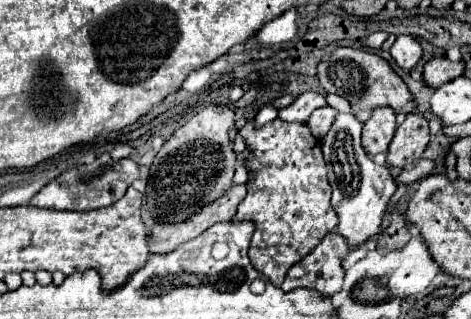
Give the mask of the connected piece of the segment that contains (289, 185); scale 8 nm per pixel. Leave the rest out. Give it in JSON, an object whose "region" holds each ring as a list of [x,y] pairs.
{"region":[[[281,119],[263,125],[259,131],[253,127],[253,121],[247,121],[239,133],[255,153],[253,161],[247,161],[247,167],[255,171],[257,177],[249,183],[247,197],[239,203],[233,221],[255,223],[251,263],[279,287],[289,267],[311,253],[321,239],[337,227],[321,143],[311,135],[305,123],[285,123]]]}

